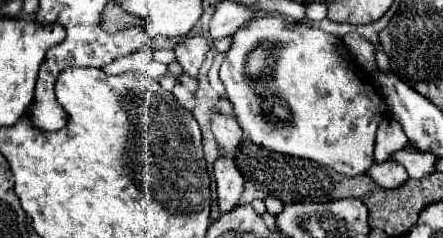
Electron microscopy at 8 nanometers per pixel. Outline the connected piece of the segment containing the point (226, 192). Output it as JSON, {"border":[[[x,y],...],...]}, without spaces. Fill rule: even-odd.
{"border":[[[218,158],[214,162],[214,178],[218,186],[218,206],[220,214],[232,212],[238,206],[240,194],[244,190],[244,178],[242,172],[236,168],[236,164],[228,158]]]}

